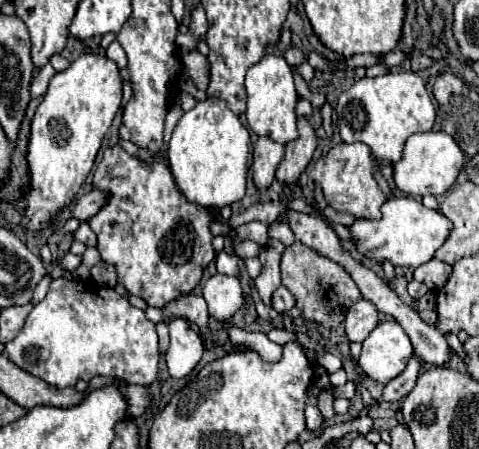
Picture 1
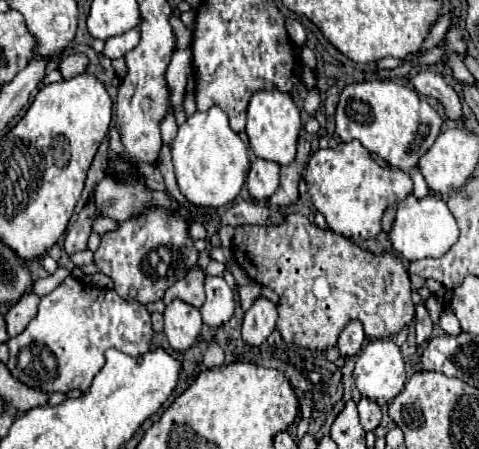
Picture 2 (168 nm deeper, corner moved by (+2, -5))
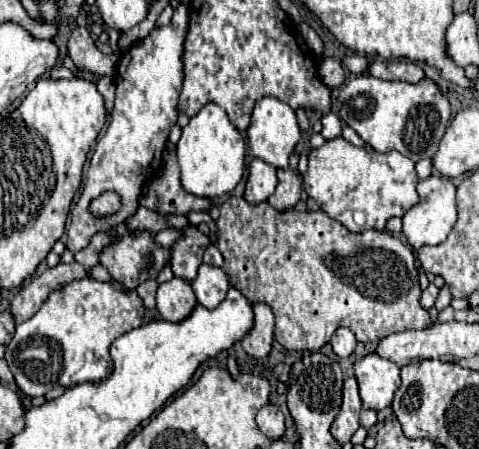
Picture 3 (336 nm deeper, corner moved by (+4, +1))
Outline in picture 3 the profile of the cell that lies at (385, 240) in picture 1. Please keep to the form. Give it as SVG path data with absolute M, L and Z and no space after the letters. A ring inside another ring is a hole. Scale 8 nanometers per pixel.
M432 174L430 178L418 182L416 190L422 200L404 212L402 234L414 250L418 250L420 246L438 246L440 242L446 242L446 238L456 222L456 200L454 200L456 186L448 178Z

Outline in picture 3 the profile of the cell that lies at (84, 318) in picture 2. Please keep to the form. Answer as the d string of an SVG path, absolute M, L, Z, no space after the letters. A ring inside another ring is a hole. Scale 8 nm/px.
M92 278L72 280L60 290L54 290L30 320L16 326L4 360L18 388L28 396L44 396L56 386L68 388L98 382L104 380L112 368L108 354L110 344L120 338L120 334L140 328L142 320L144 304L136 292L116 290L112 284Z

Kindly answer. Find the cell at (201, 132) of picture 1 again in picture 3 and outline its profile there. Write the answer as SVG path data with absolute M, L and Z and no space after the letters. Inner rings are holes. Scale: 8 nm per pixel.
M210 102L190 118L188 126L182 128L182 136L176 146L176 158L180 166L182 188L194 196L216 198L232 192L240 182L246 162L246 142L230 124L226 112L218 104Z

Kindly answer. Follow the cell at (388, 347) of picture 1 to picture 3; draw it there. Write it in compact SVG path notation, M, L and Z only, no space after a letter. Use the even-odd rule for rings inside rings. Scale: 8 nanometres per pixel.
M368 352L354 362L354 374L364 408L382 410L392 404L394 390L400 386L400 368L394 362L380 358L376 352Z

